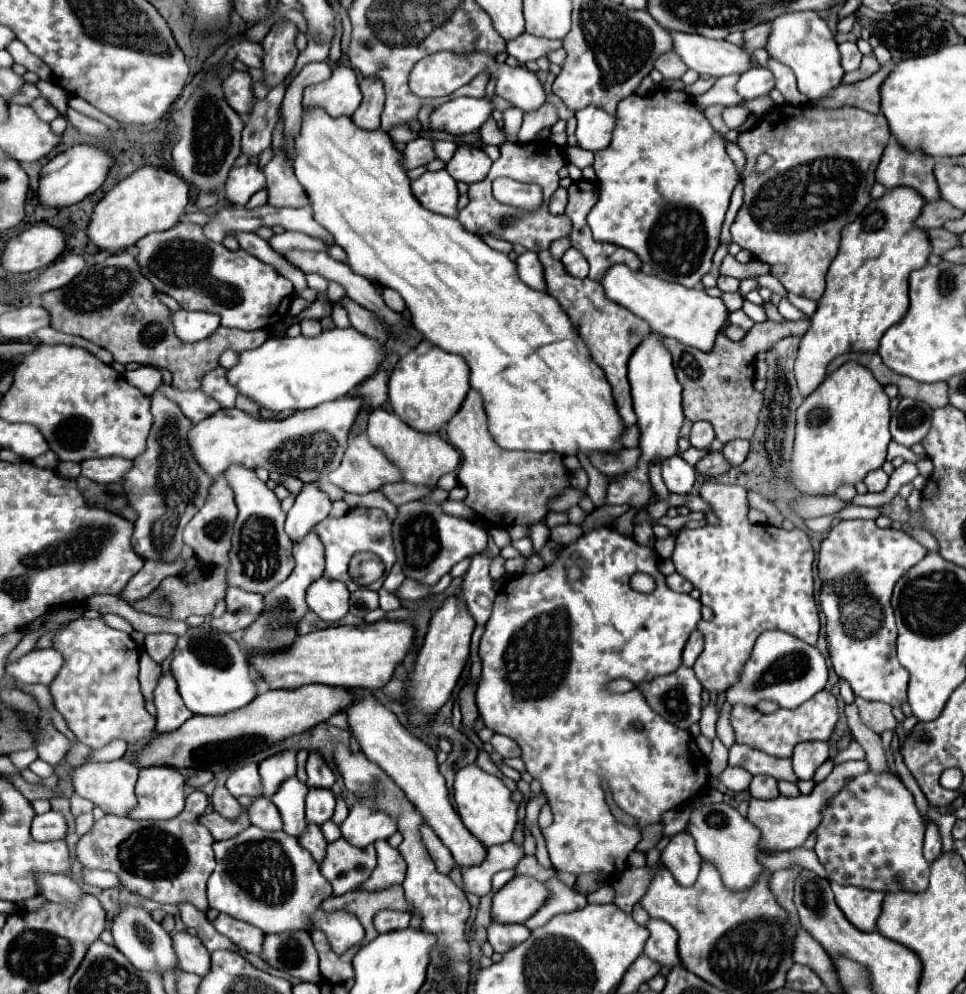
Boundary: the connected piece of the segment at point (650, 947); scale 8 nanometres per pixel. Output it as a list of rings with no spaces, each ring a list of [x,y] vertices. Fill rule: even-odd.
[[[648,919],[646,929],[650,931],[650,939],[646,941],[644,953],[662,965],[670,965],[670,967],[678,965],[680,959],[676,949],[676,941],[678,941],[676,931],[670,925],[666,925],[666,921],[658,921],[658,919]]]

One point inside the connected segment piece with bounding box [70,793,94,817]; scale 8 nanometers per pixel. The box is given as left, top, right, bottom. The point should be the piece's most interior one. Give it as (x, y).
(79, 805)

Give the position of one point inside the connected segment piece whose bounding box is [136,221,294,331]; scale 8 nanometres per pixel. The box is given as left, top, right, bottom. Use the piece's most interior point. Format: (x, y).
(201, 275)

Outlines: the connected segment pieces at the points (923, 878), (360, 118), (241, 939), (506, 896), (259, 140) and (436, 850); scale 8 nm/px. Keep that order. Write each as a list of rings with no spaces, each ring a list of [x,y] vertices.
[[[866,771],[850,779],[838,795],[822,809],[822,821],[816,829],[816,855],[828,873],[828,881],[838,885],[856,885],[872,891],[924,891],[928,887],[930,865],[922,855],[926,821],[920,815],[912,793],[894,771]]]
[[[362,79],[360,91],[362,91],[362,103],[354,111],[352,121],[360,129],[362,127],[366,127],[368,131],[378,129],[380,127],[380,113],[382,113],[382,99],[384,99],[382,83],[378,83],[378,79]]]
[[[220,913],[218,919],[214,919],[214,929],[222,935],[226,935],[230,941],[234,941],[238,947],[254,953],[254,955],[260,955],[260,947],[262,947],[262,931],[246,921],[240,921],[240,919],[234,919],[230,915],[224,915]]]
[[[514,875],[500,891],[496,891],[492,899],[492,917],[502,923],[524,923],[530,919],[550,897],[550,889],[546,883],[526,877]]]
[[[288,77],[270,89],[270,93],[254,103],[254,109],[250,111],[250,119],[242,131],[242,153],[248,157],[256,157],[262,151],[270,149],[272,145],[272,131],[278,123],[278,111],[280,103],[286,91]]]
[[[422,823],[420,835],[422,835],[422,841],[424,841],[424,845],[426,845],[430,857],[434,859],[438,871],[444,873],[444,875],[448,875],[448,871],[456,865],[454,859],[452,859],[452,853],[442,845],[442,841],[440,841],[438,835],[434,833],[434,829],[430,829],[428,823]]]

